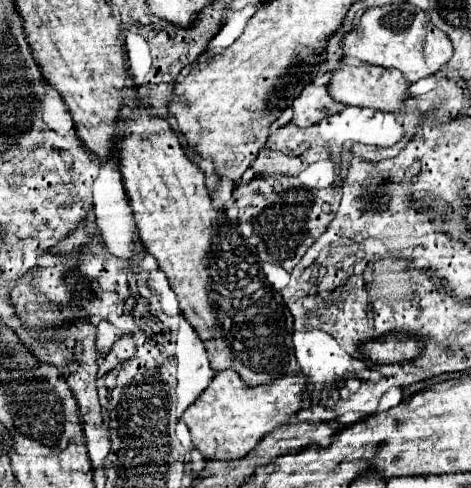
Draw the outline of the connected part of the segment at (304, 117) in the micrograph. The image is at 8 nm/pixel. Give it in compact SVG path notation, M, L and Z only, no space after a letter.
M307 85L301 95L293 101L293 123L297 127L311 127L321 119L343 111L345 105L331 99L327 93L327 85Z

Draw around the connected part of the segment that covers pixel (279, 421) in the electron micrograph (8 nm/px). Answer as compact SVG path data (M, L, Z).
M233 369L217 373L201 397L183 413L195 449L213 461L243 459L271 429L291 423L291 417L303 409L307 383L303 373L291 373L271 383L249 387Z

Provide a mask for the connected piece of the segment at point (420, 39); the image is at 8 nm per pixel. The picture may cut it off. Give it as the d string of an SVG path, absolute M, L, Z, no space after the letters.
M411 3L367 9L359 25L345 37L343 49L347 57L357 57L369 65L399 69L411 83L437 73L453 57L451 39L431 23L423 9Z

